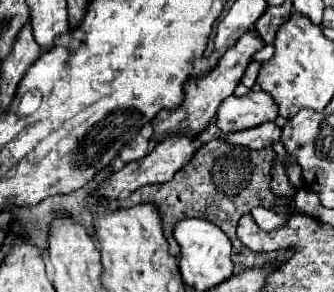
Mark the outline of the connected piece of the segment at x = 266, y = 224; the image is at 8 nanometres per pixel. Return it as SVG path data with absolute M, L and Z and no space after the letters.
M262 206L254 208L250 214L252 214L254 222L256 222L262 230L266 230L266 232L270 232L270 230L274 230L274 228L280 228L280 224L284 224L284 220L290 216L290 214L274 214L272 210L262 208Z

